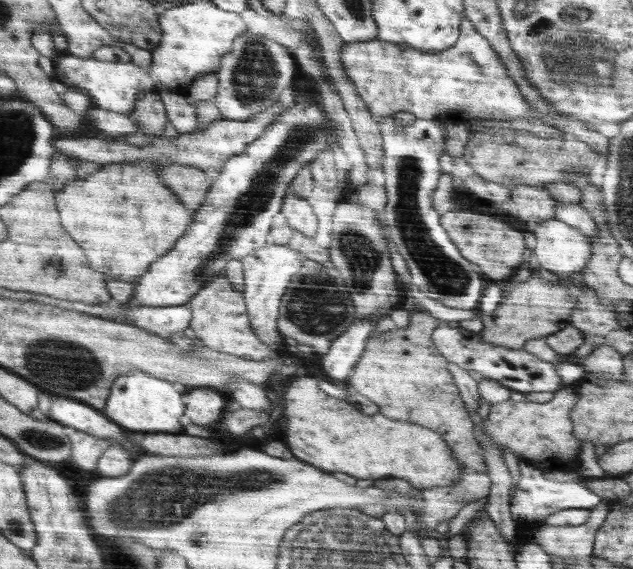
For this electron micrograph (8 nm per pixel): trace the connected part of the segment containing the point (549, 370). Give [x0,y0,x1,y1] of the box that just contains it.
[433,324,564,392]

